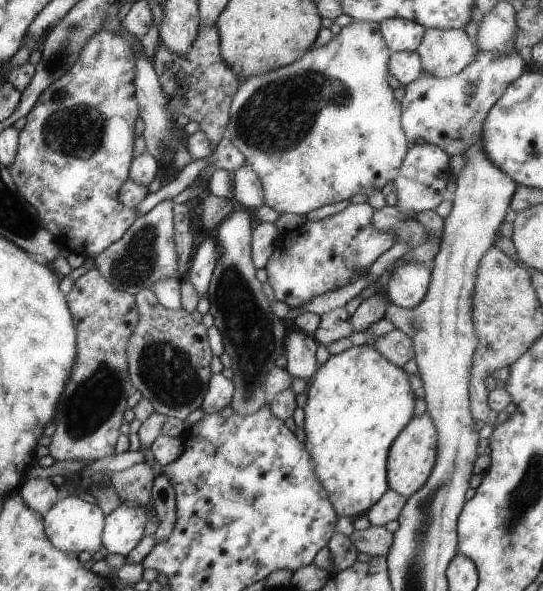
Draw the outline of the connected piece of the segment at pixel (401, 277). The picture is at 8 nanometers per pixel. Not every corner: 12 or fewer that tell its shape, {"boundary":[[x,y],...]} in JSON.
{"boundary":[[405,261],[395,267],[385,293],[411,309],[423,301],[430,264]]}

